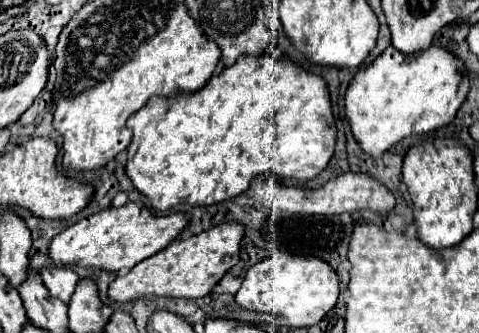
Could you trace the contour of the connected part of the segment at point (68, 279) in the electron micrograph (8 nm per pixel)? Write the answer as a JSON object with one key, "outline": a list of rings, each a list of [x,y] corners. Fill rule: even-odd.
{"outline":[[[45,265],[39,273],[51,297],[57,297],[63,303],[69,303],[75,291],[75,285],[79,281],[79,275],[75,271],[69,271],[69,267],[57,267],[57,265]]]}

